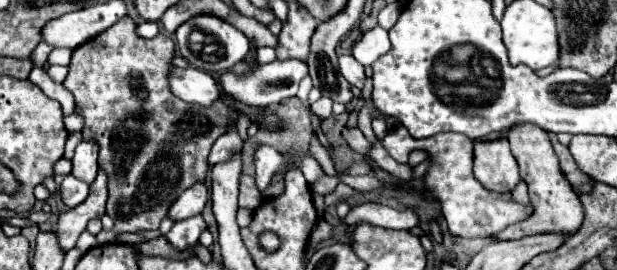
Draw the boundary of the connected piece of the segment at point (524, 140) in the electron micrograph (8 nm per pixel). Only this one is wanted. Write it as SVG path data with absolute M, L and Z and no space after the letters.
M516 124L508 130L510 134L510 148L512 154L520 166L520 176L528 184L530 190L530 202L534 206L534 214L520 224L508 226L506 230L498 232L494 238L496 240L518 240L522 236L530 234L540 234L540 232L562 232L562 234L574 234L580 230L584 222L584 208L578 196L574 194L570 182L560 174L558 158L552 150L548 132L544 132L540 126L534 124Z

